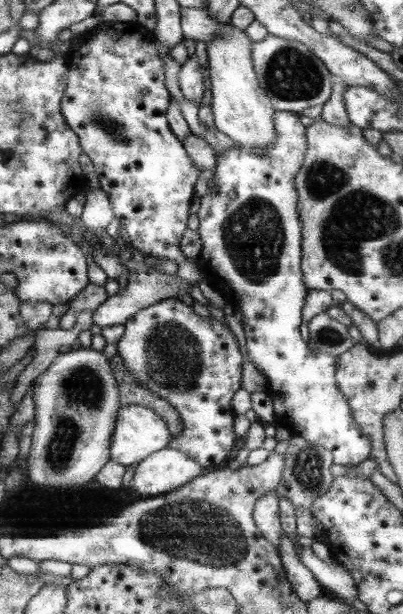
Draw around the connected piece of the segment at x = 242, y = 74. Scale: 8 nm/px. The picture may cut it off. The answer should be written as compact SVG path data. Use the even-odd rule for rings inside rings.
M231 21L220 24L222 31L211 43L207 43L208 69L212 81L210 108L214 117L214 127L243 149L264 149L277 138L276 108L260 86L252 59L250 37L245 30L235 29Z

